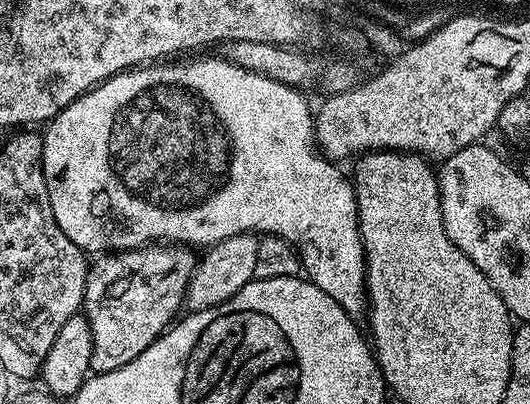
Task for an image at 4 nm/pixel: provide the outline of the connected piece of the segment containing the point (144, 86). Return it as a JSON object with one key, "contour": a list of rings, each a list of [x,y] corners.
{"contour":[[[215,58],[205,61],[195,61],[192,65],[167,65],[161,63],[158,65],[142,65],[132,68],[128,71],[121,71],[118,75],[113,75],[105,82],[93,87],[85,95],[80,95],[71,105],[67,105],[58,115],[49,120],[43,131],[45,144],[43,145],[43,173],[47,181],[47,193],[51,197],[51,213],[55,213],[55,221],[59,225],[59,229],[63,229],[63,233],[67,233],[67,237],[71,237],[71,241],[75,241],[75,245],[79,245],[82,251],[86,253],[116,253],[119,251],[131,251],[146,245],[156,244],[158,241],[164,241],[169,245],[192,245],[194,248],[208,249],[214,243],[223,241],[227,237],[235,237],[236,235],[248,235],[250,233],[260,233],[262,236],[278,235],[280,239],[286,239],[288,243],[293,244],[297,248],[297,254],[301,256],[301,265],[304,274],[310,283],[319,285],[319,289],[323,289],[323,293],[327,293],[327,297],[335,297],[335,301],[339,301],[339,305],[343,305],[343,309],[354,317],[361,317],[367,311],[367,296],[365,293],[365,246],[361,240],[359,233],[359,221],[357,220],[357,193],[356,190],[345,175],[340,171],[336,162],[326,159],[315,144],[315,111],[309,103],[304,99],[302,92],[295,87],[288,87],[271,77],[263,77],[257,73],[243,70],[233,63]]]}

